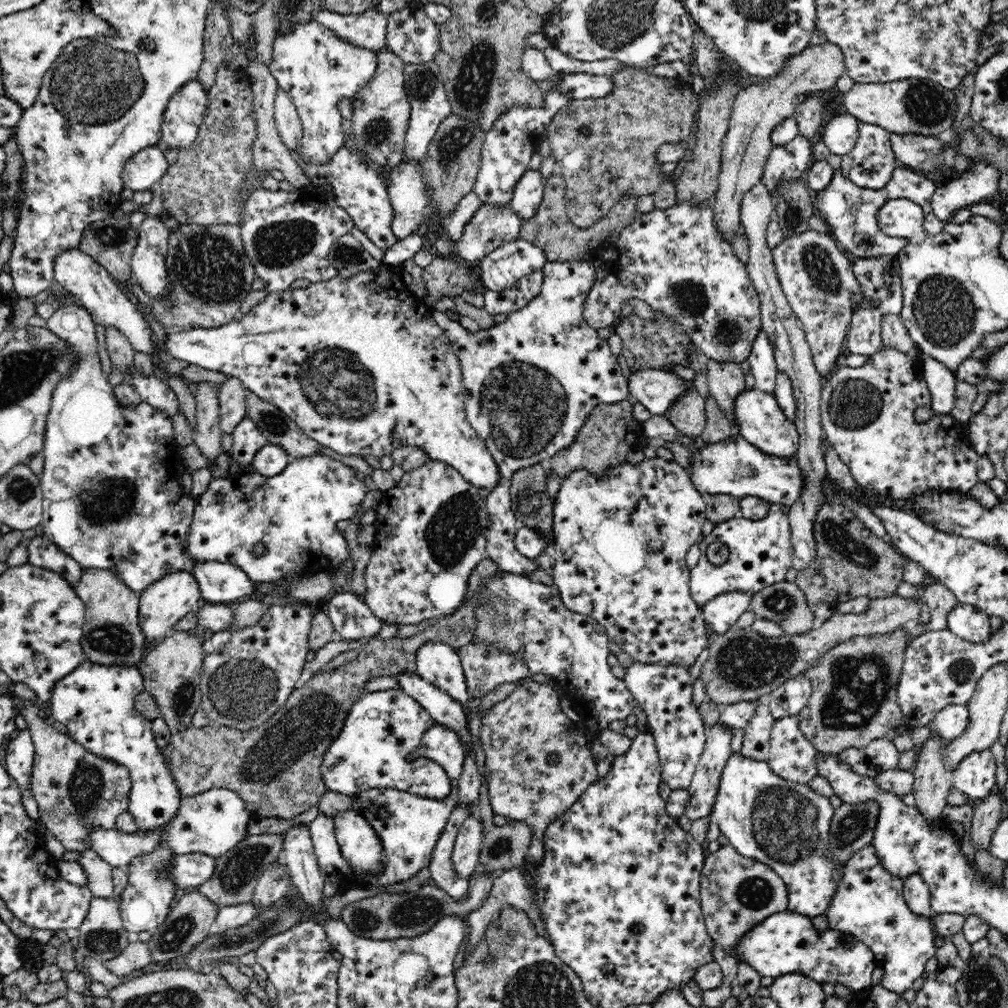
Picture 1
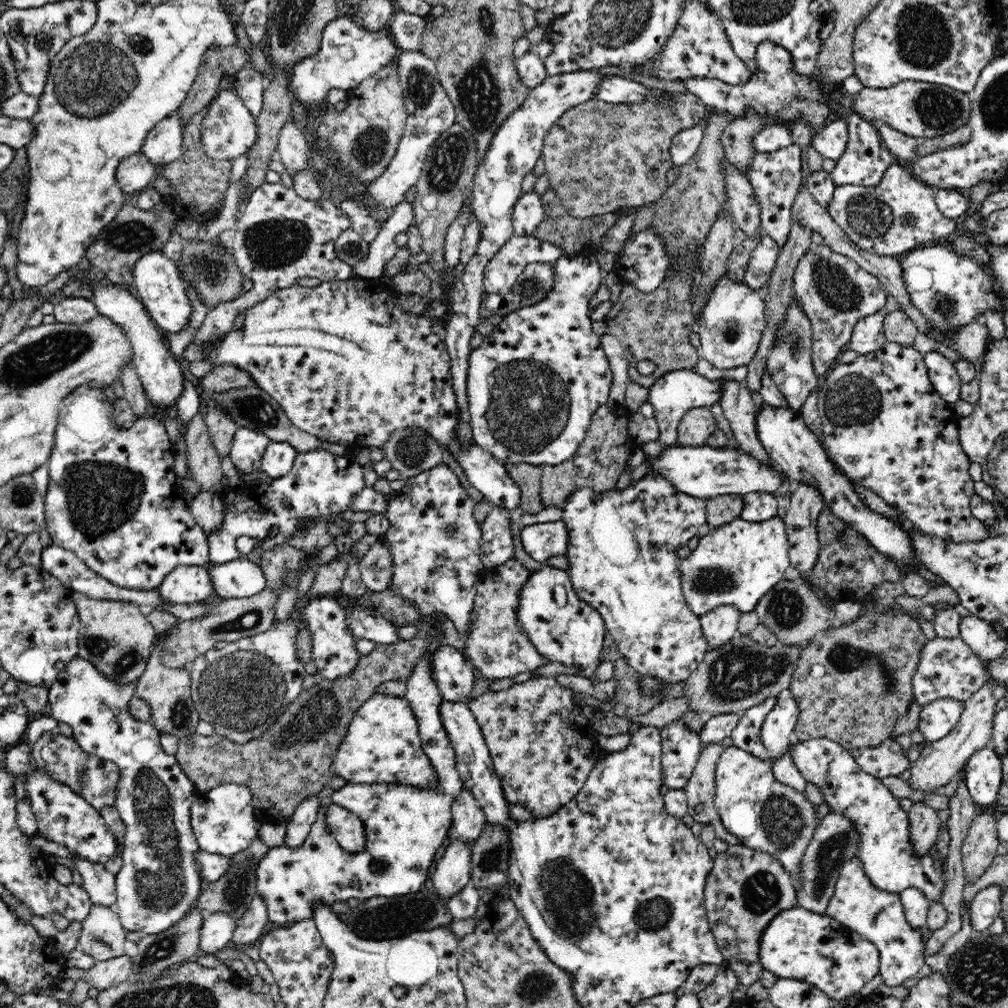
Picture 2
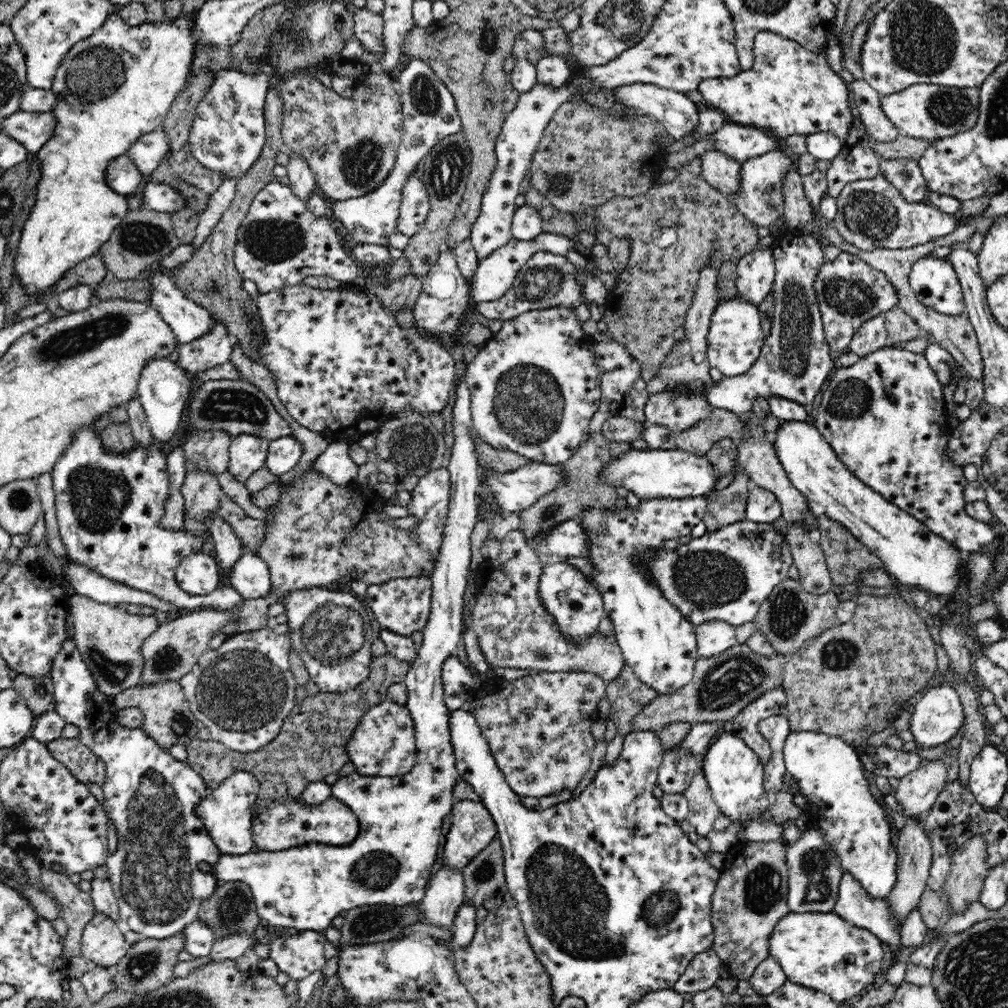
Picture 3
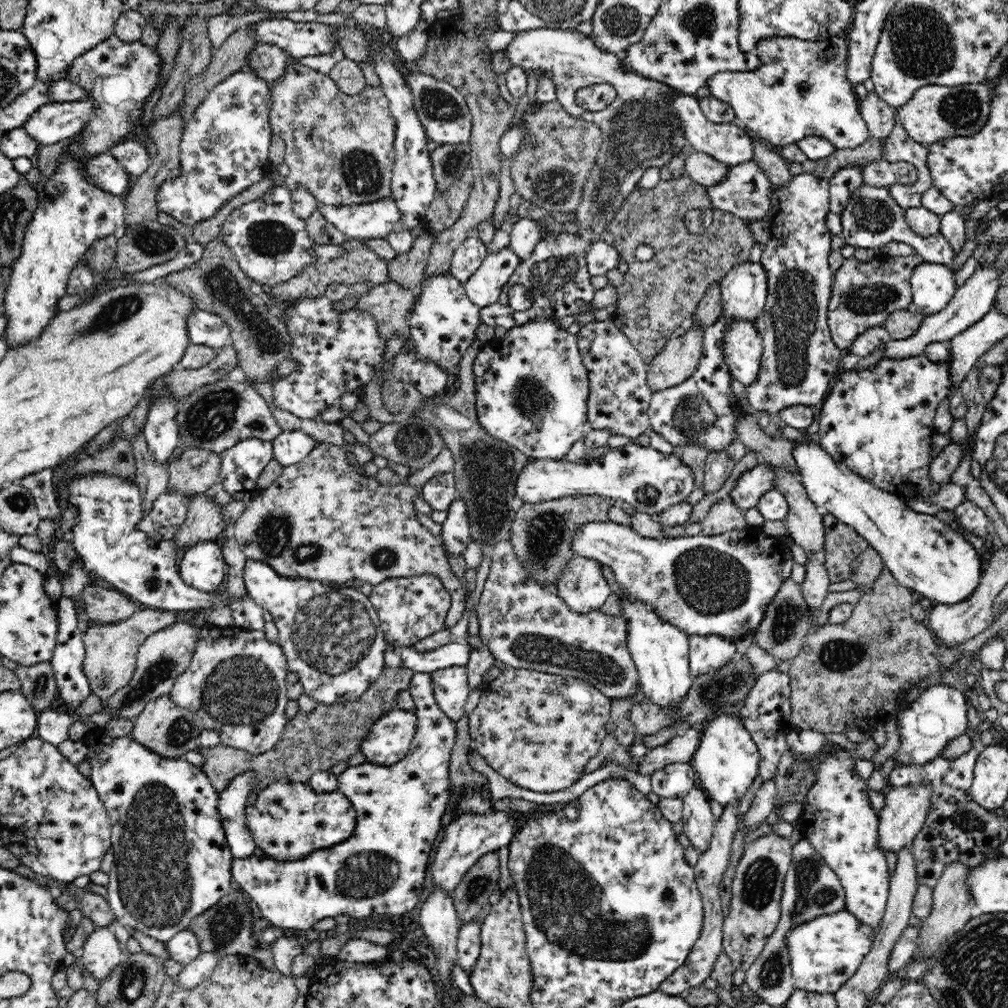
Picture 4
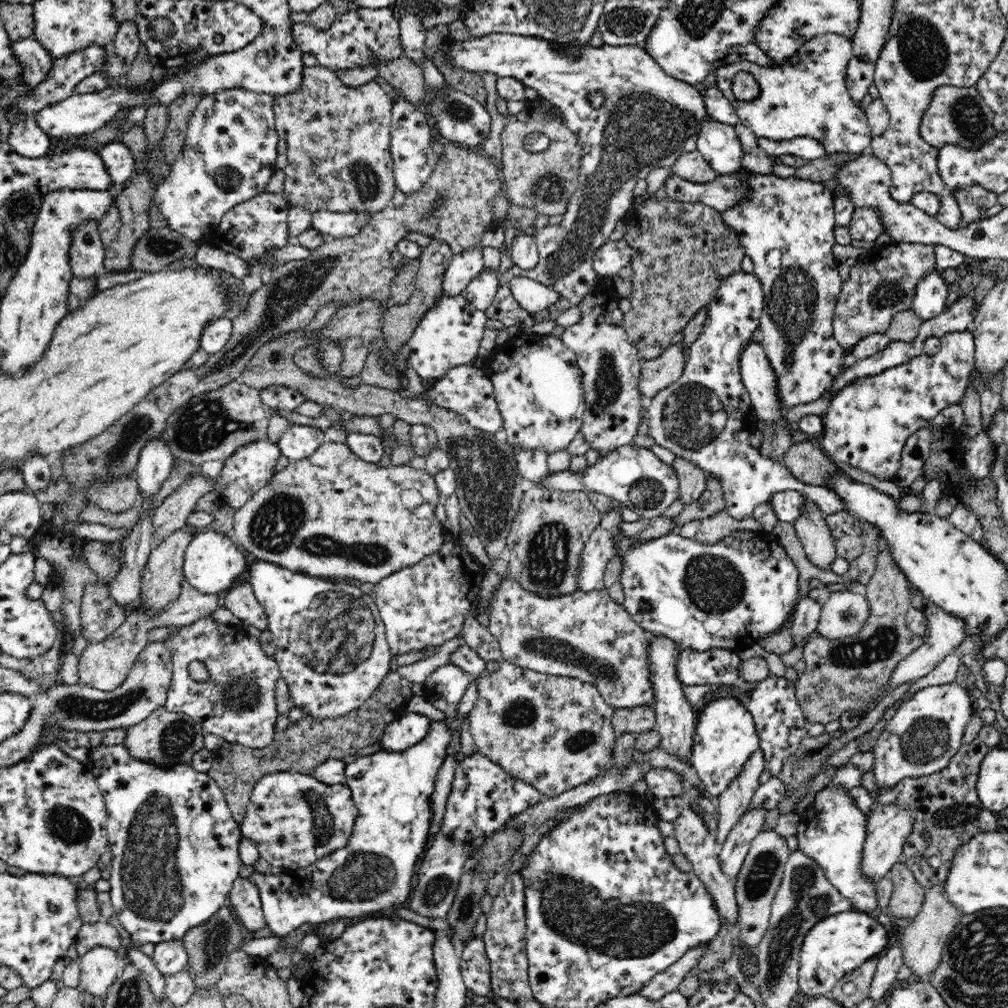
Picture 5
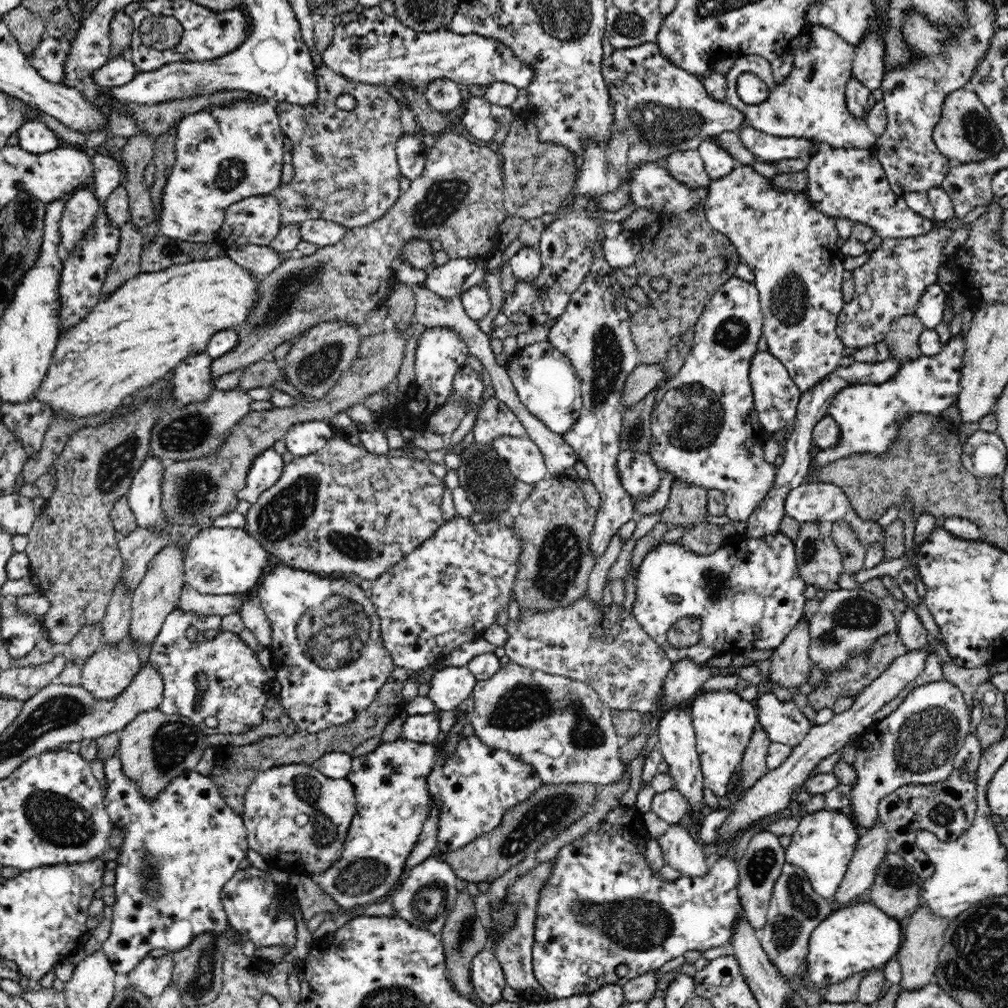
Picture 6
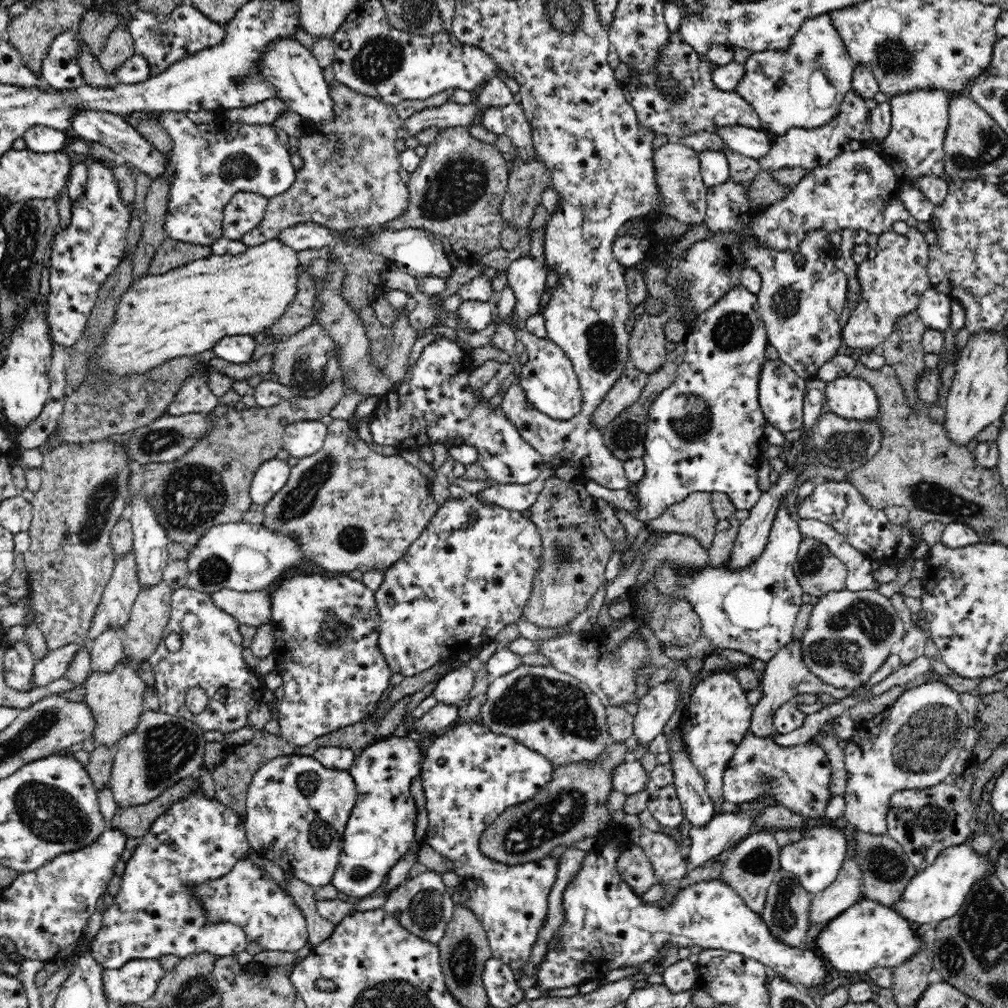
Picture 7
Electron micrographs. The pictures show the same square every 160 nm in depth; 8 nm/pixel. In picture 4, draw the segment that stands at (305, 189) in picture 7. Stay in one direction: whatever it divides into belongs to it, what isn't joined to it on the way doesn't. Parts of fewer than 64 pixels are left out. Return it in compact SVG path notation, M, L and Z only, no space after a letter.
M295 61L271 86L269 124L286 145L289 174L285 186L307 188L327 206L362 205L391 196L396 160L396 121L381 86L366 86L354 96L343 94L329 76Z

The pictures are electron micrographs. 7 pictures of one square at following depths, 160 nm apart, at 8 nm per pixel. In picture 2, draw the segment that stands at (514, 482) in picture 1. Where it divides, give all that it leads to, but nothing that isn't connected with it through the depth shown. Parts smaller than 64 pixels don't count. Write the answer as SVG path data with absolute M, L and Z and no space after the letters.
M506 463L506 470L511 479L521 488L520 504L522 514L538 514L544 510L541 501L542 466L537 467L526 463Z

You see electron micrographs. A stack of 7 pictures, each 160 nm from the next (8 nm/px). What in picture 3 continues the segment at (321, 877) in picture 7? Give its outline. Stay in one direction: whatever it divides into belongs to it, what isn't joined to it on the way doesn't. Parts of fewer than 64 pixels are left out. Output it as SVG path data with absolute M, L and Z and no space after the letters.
M330 797L322 804L304 807L298 799L278 799L272 801L265 809L252 819L252 835L260 851L276 852L302 846L308 842L320 842L348 846L360 834L359 818L342 801Z

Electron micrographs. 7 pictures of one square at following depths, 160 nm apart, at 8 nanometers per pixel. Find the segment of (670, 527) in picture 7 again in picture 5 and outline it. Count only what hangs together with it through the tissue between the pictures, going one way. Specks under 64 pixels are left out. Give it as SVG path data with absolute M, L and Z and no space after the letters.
M679 456L674 458L672 465L680 481L679 499L686 505L698 500L706 490L708 474L694 462Z

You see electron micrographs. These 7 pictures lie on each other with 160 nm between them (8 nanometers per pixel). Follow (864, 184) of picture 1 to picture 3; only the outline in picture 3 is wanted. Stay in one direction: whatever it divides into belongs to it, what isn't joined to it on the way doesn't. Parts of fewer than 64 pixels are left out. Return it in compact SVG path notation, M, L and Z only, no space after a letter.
M856 124L850 127L848 137L843 140L840 154L830 162L830 168L825 172L827 192L834 198L837 198L850 182L871 179L881 172L881 158L874 152L875 142L862 128L863 126Z

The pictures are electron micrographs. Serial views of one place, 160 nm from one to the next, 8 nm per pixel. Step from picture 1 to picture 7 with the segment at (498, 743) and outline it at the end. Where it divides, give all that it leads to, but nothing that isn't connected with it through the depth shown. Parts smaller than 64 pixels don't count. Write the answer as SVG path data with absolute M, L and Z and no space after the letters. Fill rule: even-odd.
M520 664L516 670L490 680L478 722L492 733L510 736L540 755L544 755L552 763L553 769L572 763L595 765L599 763L603 747L610 742L607 712L598 696L593 694L584 682L550 665ZM631 758L612 768L612 772L608 772L608 780L611 781L613 790L627 795L640 792L650 783L649 773L644 771L640 761Z

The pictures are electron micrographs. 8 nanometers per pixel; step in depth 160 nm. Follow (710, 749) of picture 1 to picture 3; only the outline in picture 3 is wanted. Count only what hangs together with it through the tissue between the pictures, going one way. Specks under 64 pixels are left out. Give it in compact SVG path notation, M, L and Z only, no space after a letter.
M702 764L692 777L684 796L689 802L690 812L687 820L695 828L694 836L707 837L714 830L714 820L718 818L718 814L721 812L713 799Z

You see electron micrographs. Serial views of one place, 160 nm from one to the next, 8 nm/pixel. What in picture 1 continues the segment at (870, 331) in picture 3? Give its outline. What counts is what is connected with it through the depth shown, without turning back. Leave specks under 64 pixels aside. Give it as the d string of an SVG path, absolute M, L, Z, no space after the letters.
M896 255L873 259L858 258L853 262L852 273L860 285L860 302L854 308L846 334L848 350L853 355L872 357L882 346L881 318L884 315L900 315L903 307L903 288Z

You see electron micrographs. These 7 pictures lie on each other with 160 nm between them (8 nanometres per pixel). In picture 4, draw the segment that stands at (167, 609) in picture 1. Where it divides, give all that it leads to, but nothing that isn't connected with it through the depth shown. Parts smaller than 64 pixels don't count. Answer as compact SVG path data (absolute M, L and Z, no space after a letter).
M204 541L186 549L180 560L181 580L202 592L222 589L226 579L227 565L220 550L219 541Z

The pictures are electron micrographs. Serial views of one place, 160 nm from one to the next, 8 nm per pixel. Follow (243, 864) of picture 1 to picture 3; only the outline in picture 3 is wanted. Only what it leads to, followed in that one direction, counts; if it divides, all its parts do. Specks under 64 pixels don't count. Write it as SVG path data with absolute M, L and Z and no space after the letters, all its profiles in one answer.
M241 880L219 882L214 892L212 892L212 896L202 903L198 916L199 920L203 920L207 926L215 930L215 934L218 936L216 940L240 930L252 933L258 926L259 920L253 892L248 884Z

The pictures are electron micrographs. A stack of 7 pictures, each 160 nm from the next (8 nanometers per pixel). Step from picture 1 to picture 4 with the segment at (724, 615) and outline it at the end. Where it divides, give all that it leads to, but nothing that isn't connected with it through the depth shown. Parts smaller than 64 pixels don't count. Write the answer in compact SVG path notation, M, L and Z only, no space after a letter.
M718 635L689 636L689 665L693 676L712 672L737 655L735 641Z

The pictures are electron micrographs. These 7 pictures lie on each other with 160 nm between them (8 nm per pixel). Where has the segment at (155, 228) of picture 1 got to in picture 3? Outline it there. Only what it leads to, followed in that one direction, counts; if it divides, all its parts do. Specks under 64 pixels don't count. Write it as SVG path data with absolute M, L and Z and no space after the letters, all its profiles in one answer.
M154 262L146 268L146 270L148 269L150 269L150 278L146 278L148 285L150 285L148 302L160 313L160 317L170 327L170 331L176 336L176 340L179 343L188 343L208 334L208 330L212 328L212 316L204 307L190 300L185 292L178 288L175 276L173 276L176 268L163 268L163 266L159 266L158 262Z

